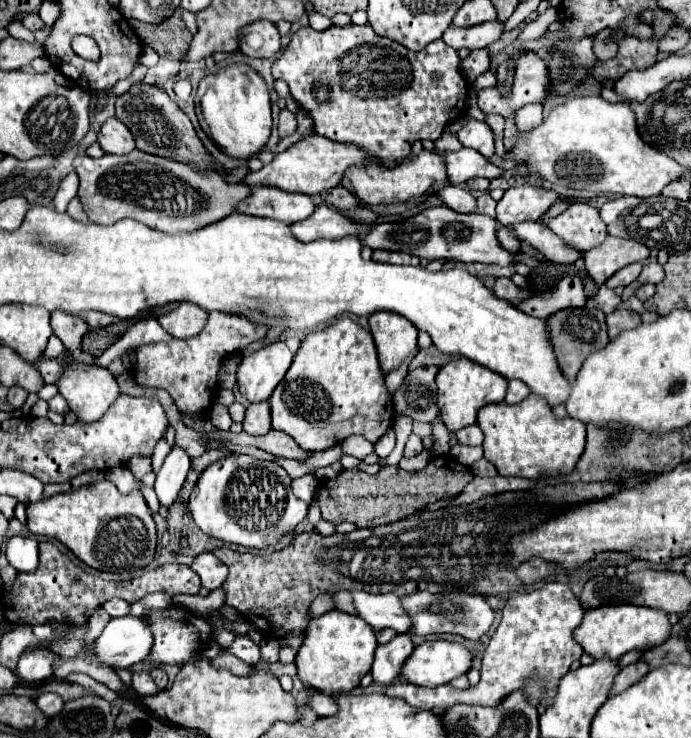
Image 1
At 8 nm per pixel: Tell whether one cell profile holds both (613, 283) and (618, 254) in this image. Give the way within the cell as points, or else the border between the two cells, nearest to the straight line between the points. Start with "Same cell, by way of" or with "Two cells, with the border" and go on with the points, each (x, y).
Two cells, with the border (605, 284), (607, 279), (610, 279), (623, 267), (633, 263), (643, 263)

